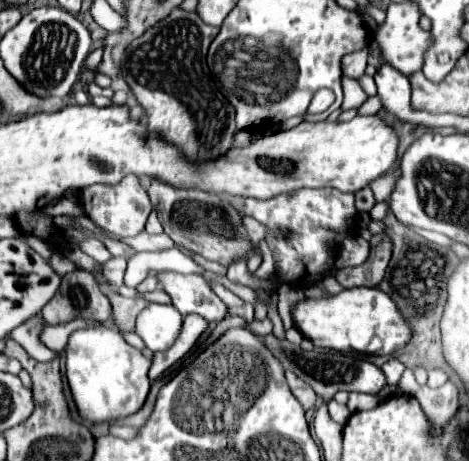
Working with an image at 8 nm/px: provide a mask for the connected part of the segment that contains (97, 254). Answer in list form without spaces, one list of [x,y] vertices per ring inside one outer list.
[[[93,238],[83,240],[83,242],[79,244],[79,248],[81,248],[87,256],[91,256],[93,260],[97,260],[97,262],[107,262],[107,260],[111,258],[109,250],[107,250],[99,240],[93,240]]]

